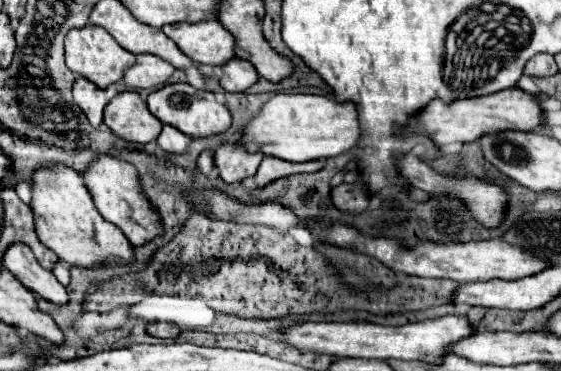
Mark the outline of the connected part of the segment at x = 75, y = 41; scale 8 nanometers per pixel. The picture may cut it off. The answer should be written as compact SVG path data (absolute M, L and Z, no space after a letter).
M87 23L81 29L71 29L65 37L65 61L67 67L73 73L79 73L81 77L93 81L97 87L105 89L111 83L117 83L123 79L123 71L135 63L135 55L125 51L103 27Z

